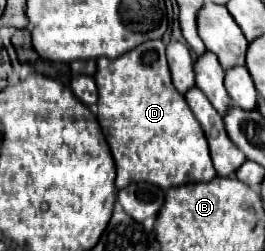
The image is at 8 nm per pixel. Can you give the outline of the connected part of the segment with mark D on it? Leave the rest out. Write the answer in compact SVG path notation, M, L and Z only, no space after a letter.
M161 40L143 42L115 60L99 58L93 78L99 92L97 120L115 160L117 190L133 182L147 182L169 190L217 176L205 134L185 98L171 84L165 44Z

